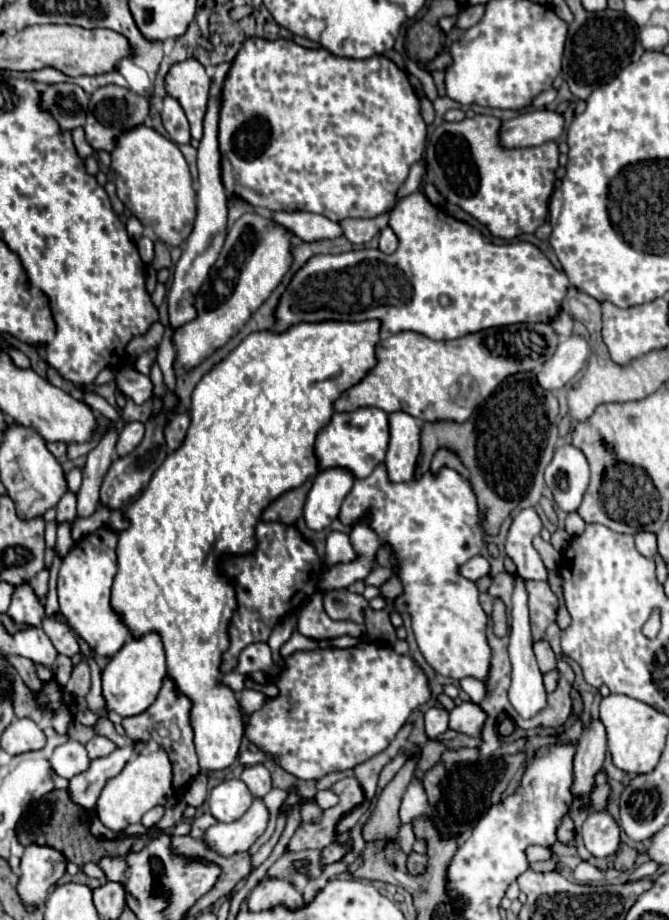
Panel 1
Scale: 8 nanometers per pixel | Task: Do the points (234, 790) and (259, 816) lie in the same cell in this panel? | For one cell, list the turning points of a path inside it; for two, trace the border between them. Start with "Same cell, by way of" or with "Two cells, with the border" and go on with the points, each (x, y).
Two cells, with the border (218, 822), (230, 823), (239, 819), (239, 817), (242, 817), (249, 810), (249, 807), (251, 807), (251, 805), (253, 804), (254, 798)

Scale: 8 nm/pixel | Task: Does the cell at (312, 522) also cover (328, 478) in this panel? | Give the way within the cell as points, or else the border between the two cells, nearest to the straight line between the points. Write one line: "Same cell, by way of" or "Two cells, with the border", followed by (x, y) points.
Same cell, by way of (310, 515), (322, 481)

